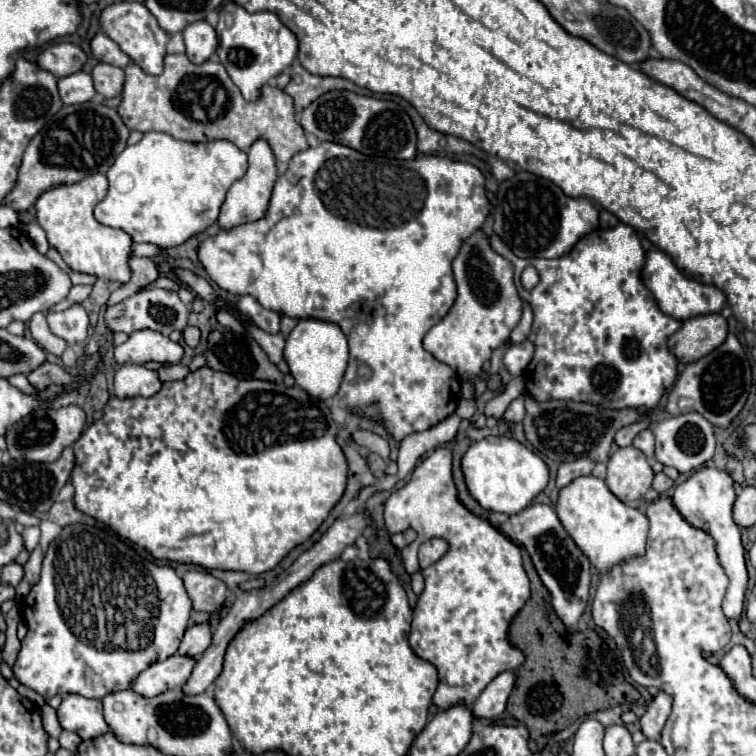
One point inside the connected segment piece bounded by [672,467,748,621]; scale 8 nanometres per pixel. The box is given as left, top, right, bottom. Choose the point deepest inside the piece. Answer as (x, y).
(705, 500)

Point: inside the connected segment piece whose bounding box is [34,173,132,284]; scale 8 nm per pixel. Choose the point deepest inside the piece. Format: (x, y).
(66, 213)

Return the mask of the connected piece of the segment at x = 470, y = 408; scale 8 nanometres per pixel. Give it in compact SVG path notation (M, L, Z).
M462 399L462 401L458 403L456 415L462 417L462 419L470 419L470 417L474 415L474 411L476 411L476 403L474 403L474 401L466 401L466 399Z

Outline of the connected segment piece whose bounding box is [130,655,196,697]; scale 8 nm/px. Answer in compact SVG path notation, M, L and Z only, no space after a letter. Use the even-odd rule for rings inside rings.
M172 655L166 661L160 661L140 673L136 681L132 681L130 689L140 693L142 697L156 697L168 689L182 687L190 677L194 663L196 661L192 657Z

